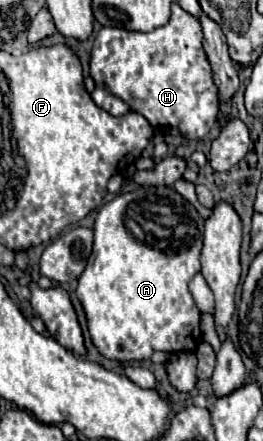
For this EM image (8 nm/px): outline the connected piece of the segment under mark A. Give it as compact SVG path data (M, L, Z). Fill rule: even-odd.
M141 187L105 203L97 213L93 231L93 253L79 277L77 297L85 309L89 333L99 353L117 361L141 361L151 359L153 351L193 351L201 337L201 311L187 285L201 271L199 251L203 245L203 217L195 207L171 187Z

